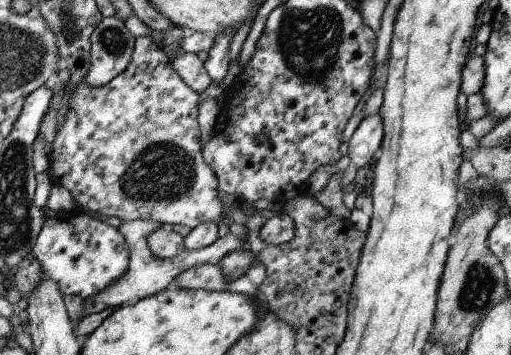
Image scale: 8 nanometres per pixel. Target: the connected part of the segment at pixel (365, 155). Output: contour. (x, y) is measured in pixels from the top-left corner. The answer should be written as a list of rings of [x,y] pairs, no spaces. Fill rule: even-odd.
[[[377,112],[365,116],[349,139],[348,154],[350,161],[358,169],[367,165],[375,157],[377,149],[382,146],[383,138],[384,125],[381,114]]]

